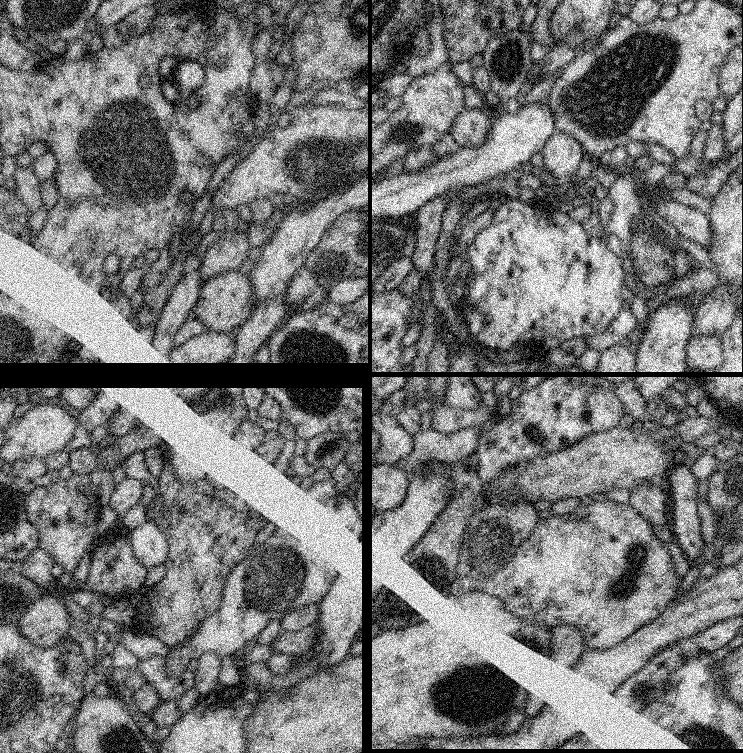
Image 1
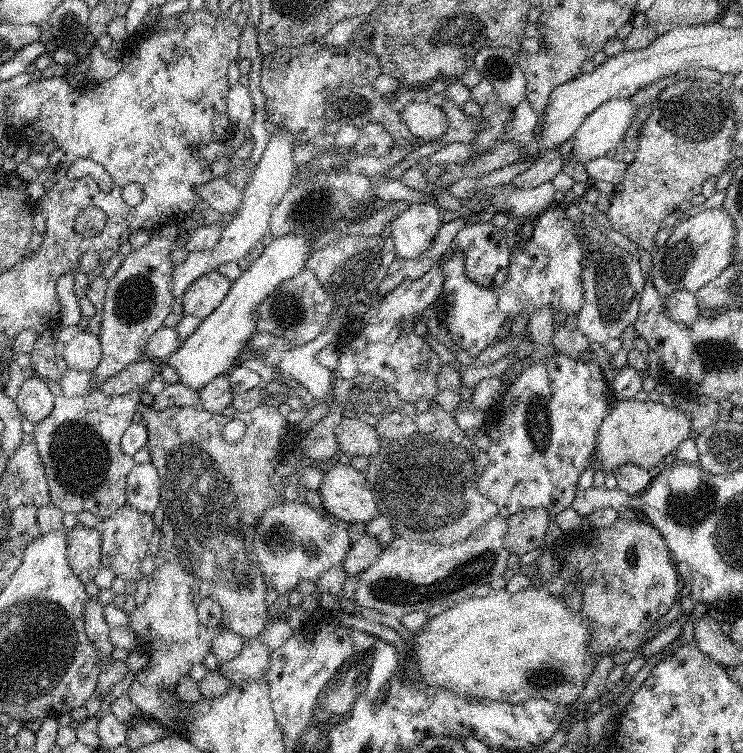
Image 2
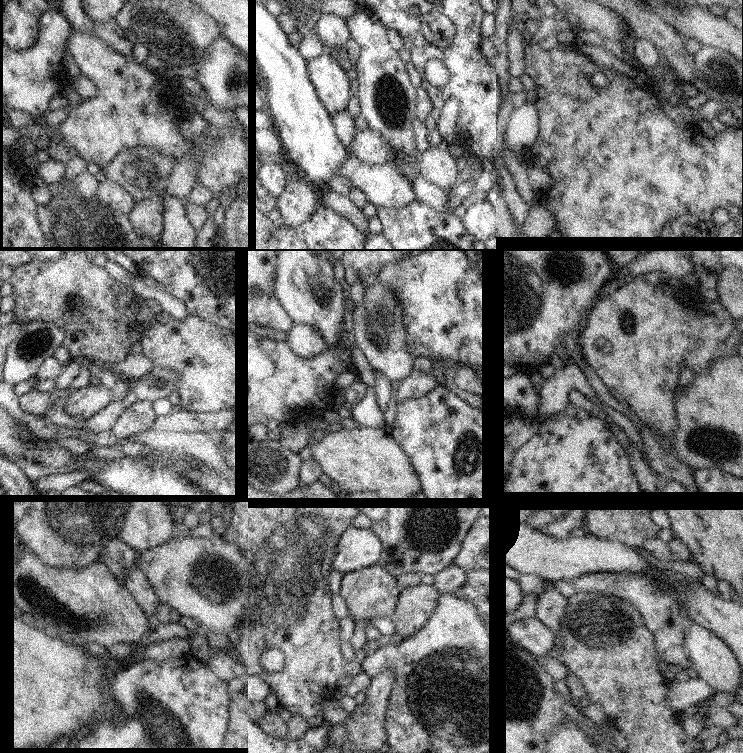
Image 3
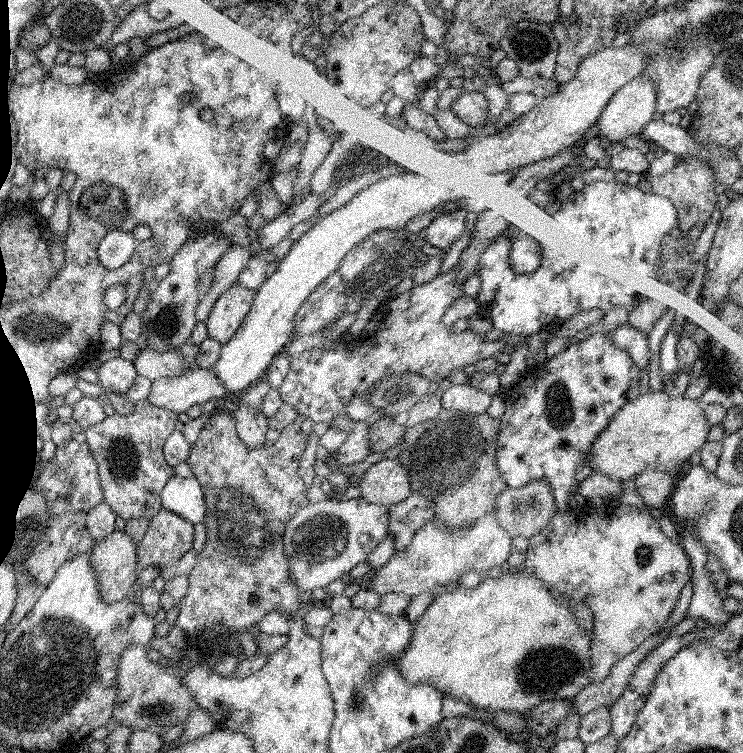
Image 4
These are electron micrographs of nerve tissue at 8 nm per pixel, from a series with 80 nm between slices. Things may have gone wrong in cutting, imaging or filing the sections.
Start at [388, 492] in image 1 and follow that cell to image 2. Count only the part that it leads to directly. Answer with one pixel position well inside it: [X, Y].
[349, 498]

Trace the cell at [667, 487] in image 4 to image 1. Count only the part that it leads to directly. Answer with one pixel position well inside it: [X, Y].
[650, 501]

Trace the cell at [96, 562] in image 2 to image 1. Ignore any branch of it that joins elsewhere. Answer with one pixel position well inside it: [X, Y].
[46, 624]

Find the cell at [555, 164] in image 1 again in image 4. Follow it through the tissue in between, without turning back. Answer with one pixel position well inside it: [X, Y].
[632, 111]

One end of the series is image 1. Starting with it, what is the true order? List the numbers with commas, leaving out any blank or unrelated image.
1, 4, 3, 2

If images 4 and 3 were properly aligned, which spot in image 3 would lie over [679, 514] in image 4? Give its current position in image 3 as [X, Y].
[594, 282]

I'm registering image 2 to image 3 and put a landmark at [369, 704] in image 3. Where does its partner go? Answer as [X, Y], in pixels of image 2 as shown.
[112, 660]

